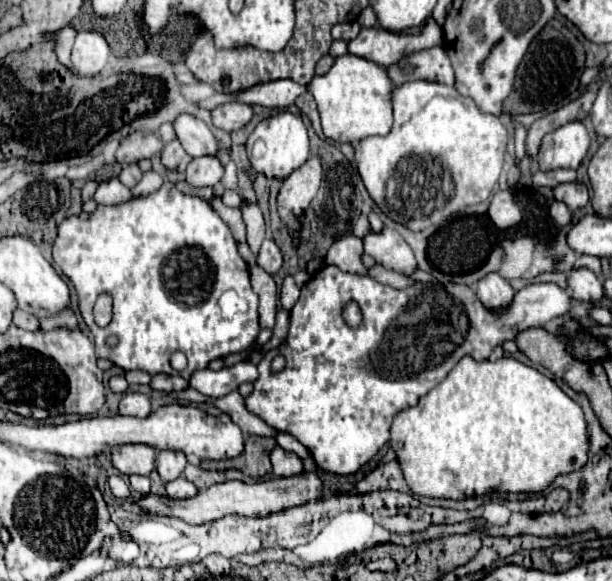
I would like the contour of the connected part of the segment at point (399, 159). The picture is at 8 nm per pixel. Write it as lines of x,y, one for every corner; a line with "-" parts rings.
408,82
394,90
394,126
388,136
368,136
356,146
356,166
370,198
394,222
412,232
426,230
466,206
484,202
500,172
506,154
508,132
498,116
478,110
474,100
458,94
454,86
438,82

